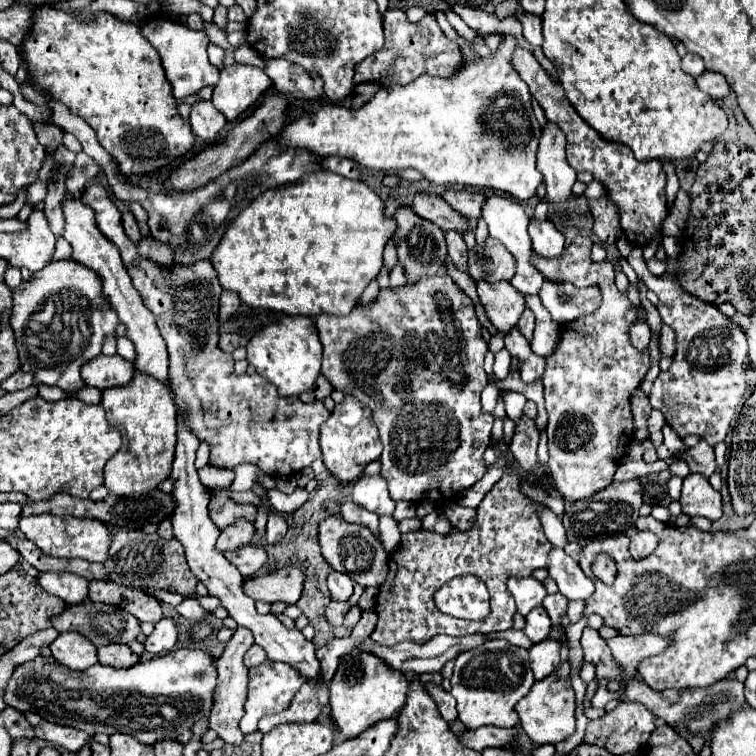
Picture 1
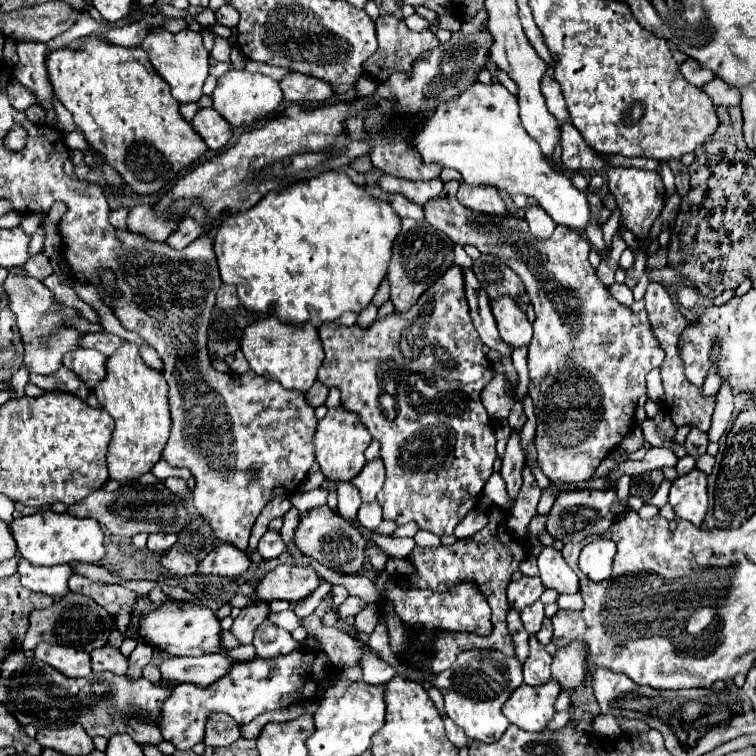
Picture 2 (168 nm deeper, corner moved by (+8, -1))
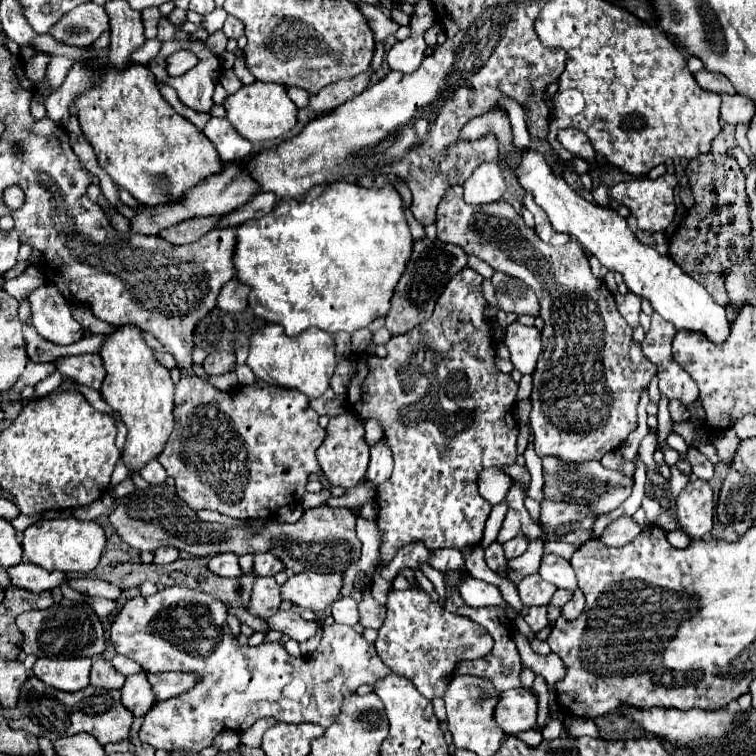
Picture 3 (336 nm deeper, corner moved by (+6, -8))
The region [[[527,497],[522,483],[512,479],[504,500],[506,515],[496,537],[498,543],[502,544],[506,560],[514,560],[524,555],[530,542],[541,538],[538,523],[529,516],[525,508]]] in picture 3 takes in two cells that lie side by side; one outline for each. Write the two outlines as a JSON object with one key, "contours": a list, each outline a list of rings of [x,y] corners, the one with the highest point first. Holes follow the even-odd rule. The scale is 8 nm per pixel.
{"contours":[[[[512,479],[509,492],[506,492],[504,500],[506,515],[496,537],[499,544],[513,539],[519,534],[528,536],[530,541],[541,538],[538,523],[529,516],[527,508],[525,508],[525,498],[527,497],[522,483]]],[[[519,534],[514,536],[513,539],[509,539],[509,541],[505,541],[502,544],[504,550],[504,557],[506,560],[514,560],[514,558],[519,558],[520,555],[524,555],[529,548],[530,539],[528,536],[523,534]]]]}

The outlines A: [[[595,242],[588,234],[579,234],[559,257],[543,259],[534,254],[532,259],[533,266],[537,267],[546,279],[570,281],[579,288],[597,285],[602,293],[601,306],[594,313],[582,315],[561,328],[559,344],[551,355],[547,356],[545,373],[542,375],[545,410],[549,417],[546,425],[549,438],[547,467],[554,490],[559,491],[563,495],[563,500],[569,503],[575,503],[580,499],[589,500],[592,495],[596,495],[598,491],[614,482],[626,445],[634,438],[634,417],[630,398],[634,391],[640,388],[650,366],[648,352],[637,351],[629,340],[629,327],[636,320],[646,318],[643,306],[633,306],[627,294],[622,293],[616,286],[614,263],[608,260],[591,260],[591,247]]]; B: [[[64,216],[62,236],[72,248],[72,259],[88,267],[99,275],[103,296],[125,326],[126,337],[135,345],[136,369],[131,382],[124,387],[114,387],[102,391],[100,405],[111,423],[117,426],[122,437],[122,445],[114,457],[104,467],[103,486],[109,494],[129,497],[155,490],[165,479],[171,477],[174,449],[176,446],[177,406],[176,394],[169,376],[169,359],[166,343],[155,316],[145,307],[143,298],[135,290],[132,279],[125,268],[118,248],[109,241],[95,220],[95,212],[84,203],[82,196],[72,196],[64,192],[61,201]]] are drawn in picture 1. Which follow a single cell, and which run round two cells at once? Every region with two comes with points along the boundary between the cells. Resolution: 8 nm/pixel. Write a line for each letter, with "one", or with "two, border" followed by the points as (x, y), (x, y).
A: one
B: two, border (136, 370), (158, 380), (167, 389), (174, 401)

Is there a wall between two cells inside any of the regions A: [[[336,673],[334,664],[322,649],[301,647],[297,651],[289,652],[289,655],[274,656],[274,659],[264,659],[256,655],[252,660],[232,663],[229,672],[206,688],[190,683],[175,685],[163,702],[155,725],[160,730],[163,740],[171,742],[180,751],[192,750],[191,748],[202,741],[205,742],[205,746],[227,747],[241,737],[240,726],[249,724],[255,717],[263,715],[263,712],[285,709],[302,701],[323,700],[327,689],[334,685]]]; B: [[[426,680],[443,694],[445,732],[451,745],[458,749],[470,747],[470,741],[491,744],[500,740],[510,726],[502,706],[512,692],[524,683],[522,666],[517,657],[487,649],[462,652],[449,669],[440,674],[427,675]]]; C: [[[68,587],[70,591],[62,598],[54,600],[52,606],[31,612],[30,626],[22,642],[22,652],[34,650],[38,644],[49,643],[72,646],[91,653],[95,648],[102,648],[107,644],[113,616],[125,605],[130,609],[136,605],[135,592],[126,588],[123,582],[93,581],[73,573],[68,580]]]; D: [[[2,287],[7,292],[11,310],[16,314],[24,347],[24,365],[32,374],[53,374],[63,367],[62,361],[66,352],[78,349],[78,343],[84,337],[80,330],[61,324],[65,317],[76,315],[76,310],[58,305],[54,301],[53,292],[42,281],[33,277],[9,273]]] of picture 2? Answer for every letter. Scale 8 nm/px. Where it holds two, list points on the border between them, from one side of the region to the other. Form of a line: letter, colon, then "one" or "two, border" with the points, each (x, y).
A: two, border (239, 727), (226, 713), (212, 713), (206, 720), (202, 740)
B: two, border (446, 714), (462, 729), (470, 740)
C: two, border (69, 591), (77, 591), (90, 596), (112, 616)
D: one

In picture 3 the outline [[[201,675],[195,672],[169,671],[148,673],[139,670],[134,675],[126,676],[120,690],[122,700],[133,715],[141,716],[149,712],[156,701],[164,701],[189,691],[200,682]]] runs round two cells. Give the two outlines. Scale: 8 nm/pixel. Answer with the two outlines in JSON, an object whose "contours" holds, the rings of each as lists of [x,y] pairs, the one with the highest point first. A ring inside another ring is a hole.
{"contours":[[[[145,670],[126,676],[125,684],[120,691],[124,704],[135,716],[148,713],[156,702],[153,687],[149,684]]],[[[169,671],[164,673],[148,673],[149,684],[153,687],[155,700],[164,701],[189,691],[200,682],[201,675],[195,672]]]]}

